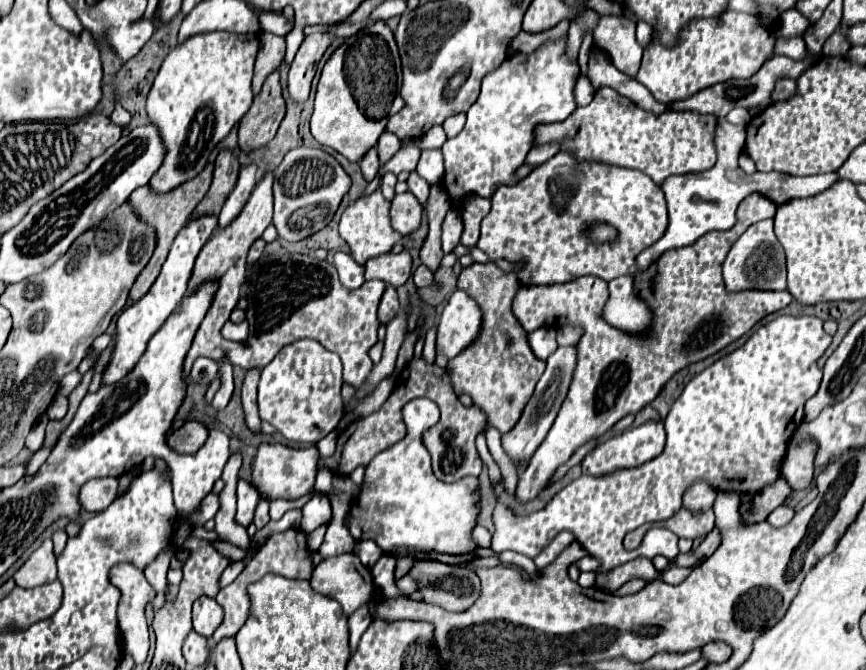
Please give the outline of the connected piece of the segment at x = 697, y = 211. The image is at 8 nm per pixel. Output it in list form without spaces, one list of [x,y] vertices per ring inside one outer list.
[[[724,118],[718,120],[718,128],[716,128],[718,162],[714,164],[714,168],[710,168],[708,172],[670,176],[670,178],[664,180],[662,192],[664,192],[666,202],[668,202],[670,224],[668,224],[666,234],[654,246],[646,248],[638,256],[638,268],[646,268],[652,262],[656,262],[656,258],[660,258],[664,250],[692,246],[700,236],[704,236],[712,230],[728,230],[730,226],[736,224],[738,204],[746,196],[750,196],[752,192],[758,192],[762,196],[766,196],[768,200],[772,200],[776,206],[780,206],[780,204],[790,202],[794,198],[816,196],[816,194],[828,190],[832,184],[836,184],[840,180],[838,174],[820,174],[820,176],[804,176],[804,178],[788,176],[788,174],[784,176],[784,174],[776,171],[767,173],[757,171],[753,174],[746,174],[738,166],[738,156],[744,148],[746,135],[746,126],[728,123]]]

